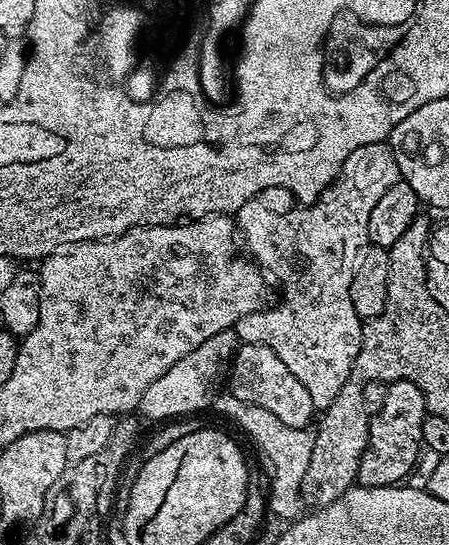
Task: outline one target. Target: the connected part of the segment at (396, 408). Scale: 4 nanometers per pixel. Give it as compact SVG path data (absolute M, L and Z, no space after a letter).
M407 380L390 382L387 396L384 397L383 408L369 419L369 449L359 460L357 482L362 486L395 486L406 481L405 478L417 466L417 453L422 453L421 437L423 436L423 420L427 411L423 400L423 391L415 388Z

